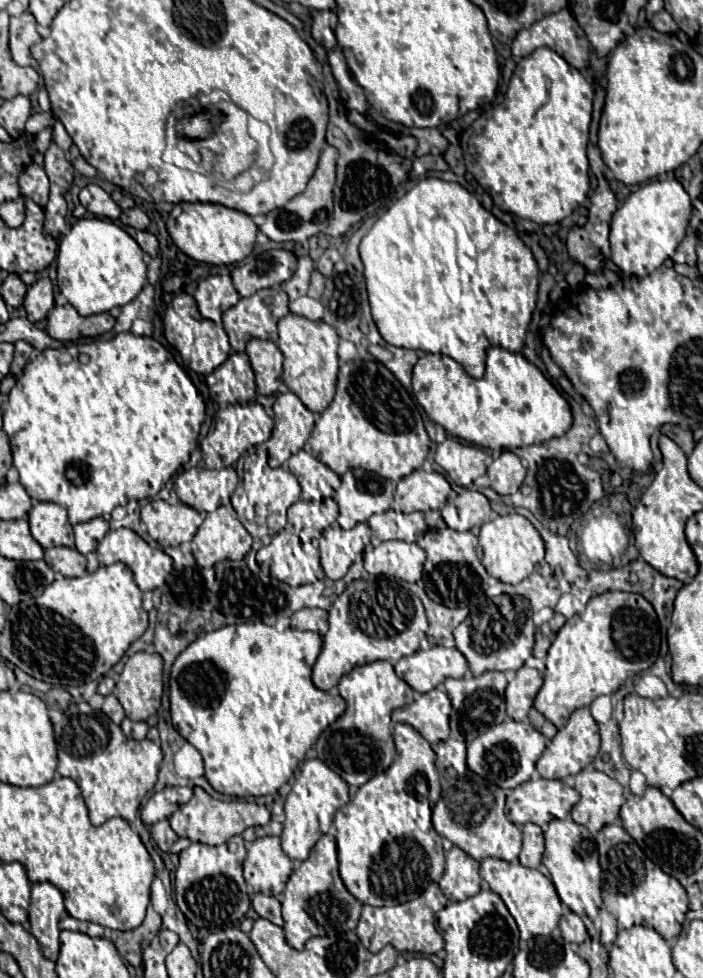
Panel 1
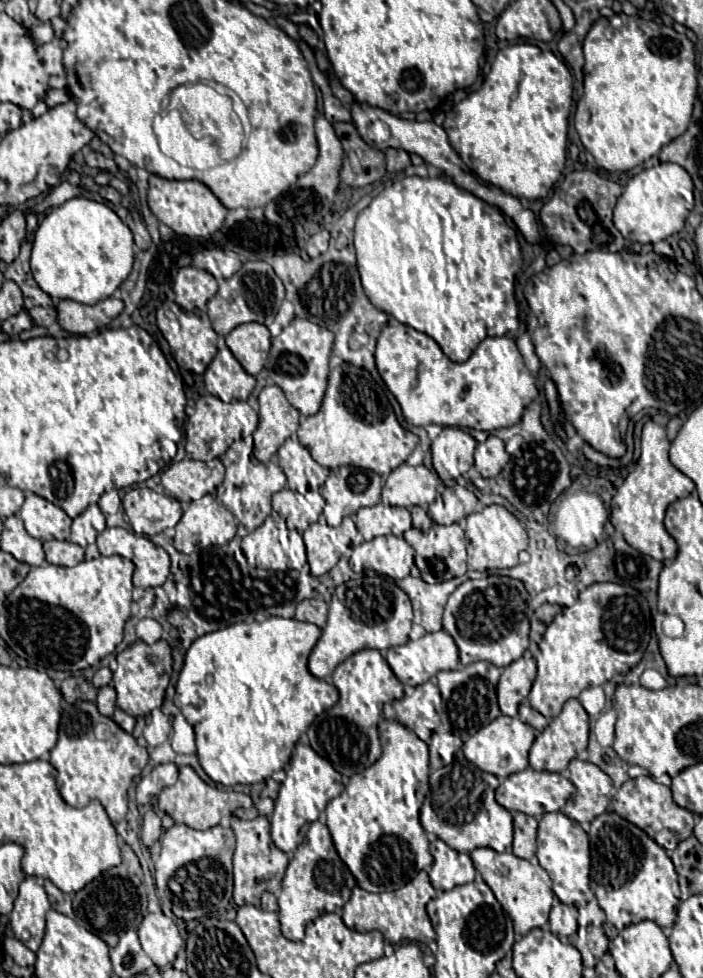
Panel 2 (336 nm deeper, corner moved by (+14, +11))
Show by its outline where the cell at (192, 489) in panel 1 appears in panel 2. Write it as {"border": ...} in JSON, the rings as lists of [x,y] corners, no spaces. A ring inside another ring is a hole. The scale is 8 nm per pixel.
{"border":[[[184,458],[162,470],[162,486],[166,494],[174,496],[180,502],[200,500],[206,494],[216,494],[222,476],[224,466],[220,460],[214,460],[210,466],[208,462]]]}

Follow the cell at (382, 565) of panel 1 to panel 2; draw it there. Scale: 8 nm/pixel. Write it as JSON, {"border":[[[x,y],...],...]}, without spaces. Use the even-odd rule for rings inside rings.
{"border":[[[376,536],[356,548],[352,560],[356,560],[356,564],[360,560],[364,568],[372,568],[396,580],[410,574],[414,566],[414,548],[400,536]]]}

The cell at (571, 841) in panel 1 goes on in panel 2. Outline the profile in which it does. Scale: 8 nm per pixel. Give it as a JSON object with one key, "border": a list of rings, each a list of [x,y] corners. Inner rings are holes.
{"border":[[[548,812],[546,816],[542,816],[542,820],[538,822],[536,856],[540,860],[540,866],[552,878],[552,890],[560,898],[560,902],[580,908],[594,898],[590,890],[590,840],[576,820],[570,820],[564,812]]]}

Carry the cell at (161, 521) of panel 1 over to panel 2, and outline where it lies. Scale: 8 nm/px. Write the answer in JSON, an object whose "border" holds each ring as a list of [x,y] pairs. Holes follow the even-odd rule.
{"border":[[[146,486],[126,490],[122,504],[138,536],[160,534],[166,528],[174,528],[182,518],[182,508],[176,498],[158,494]]]}

